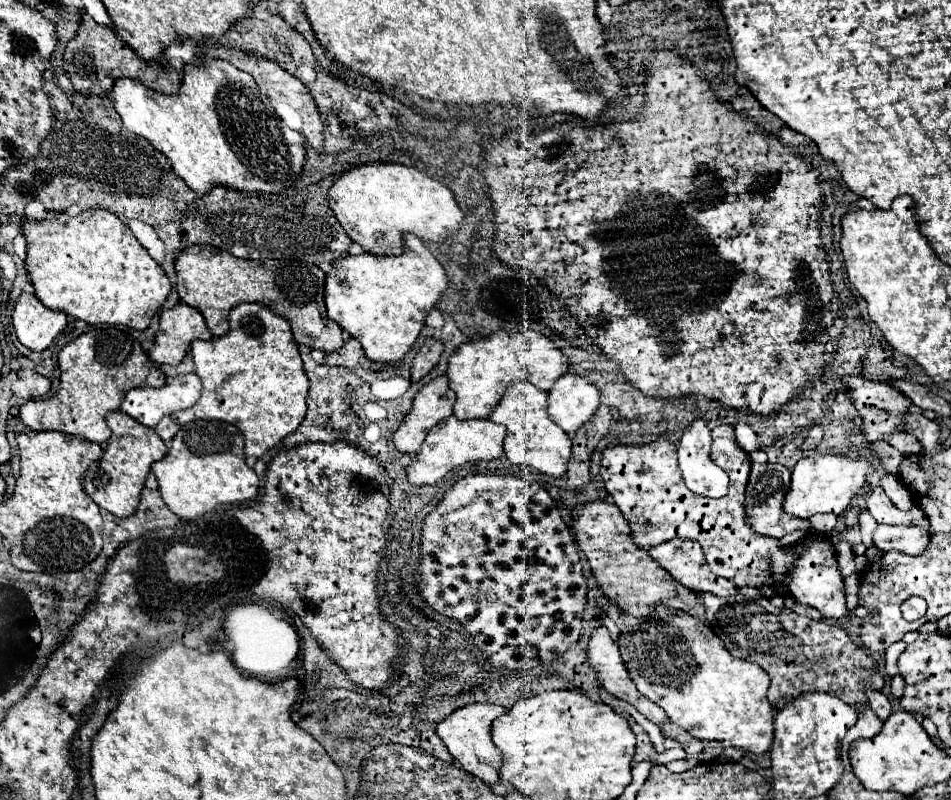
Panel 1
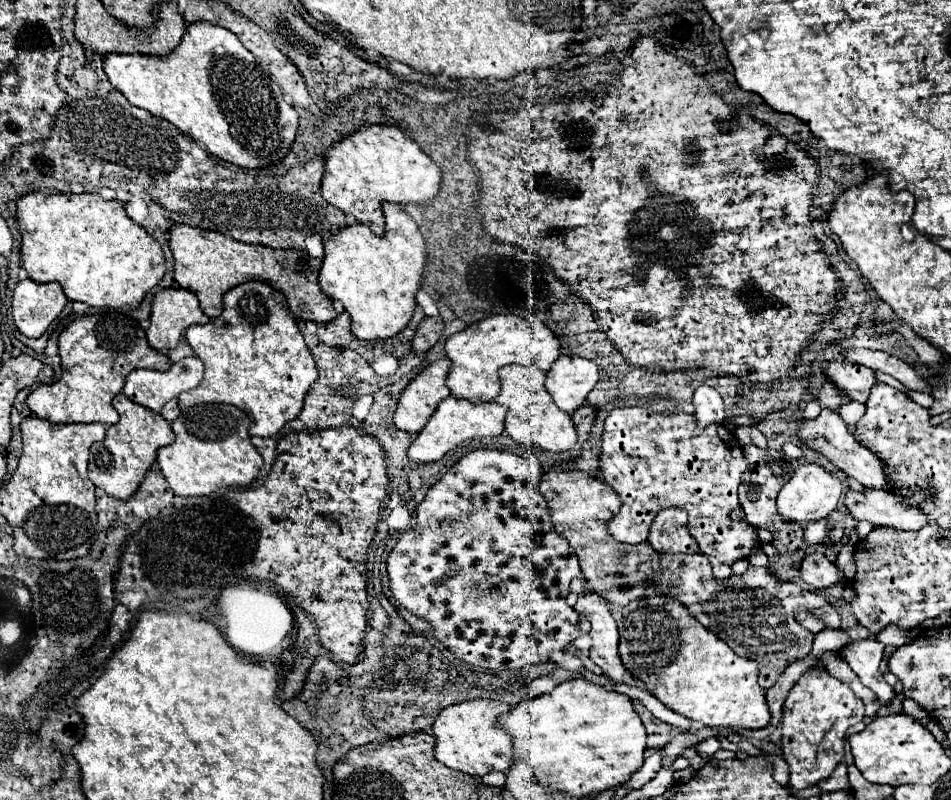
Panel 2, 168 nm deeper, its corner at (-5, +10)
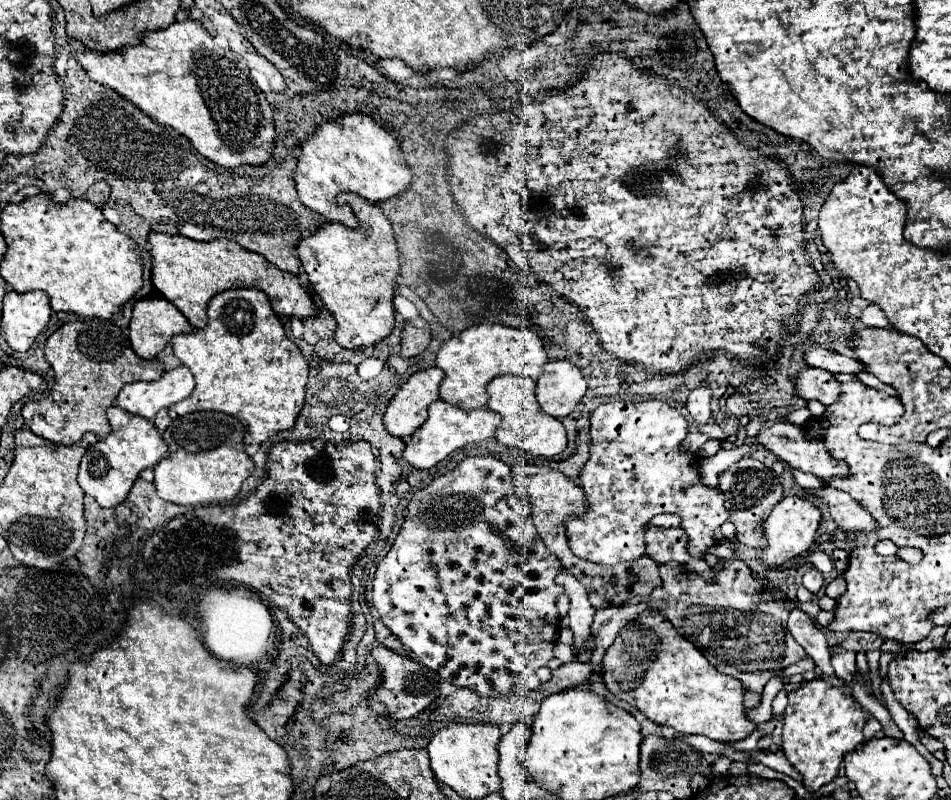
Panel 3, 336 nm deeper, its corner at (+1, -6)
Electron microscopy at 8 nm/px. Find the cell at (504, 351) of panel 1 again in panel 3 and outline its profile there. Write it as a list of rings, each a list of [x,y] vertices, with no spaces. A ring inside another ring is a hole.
[[[503,324],[469,326],[457,336],[449,338],[437,352],[435,364],[445,372],[439,396],[463,410],[477,410],[487,404],[485,386],[501,374],[521,374],[537,380],[543,372],[547,354],[541,338],[533,330],[511,328]]]

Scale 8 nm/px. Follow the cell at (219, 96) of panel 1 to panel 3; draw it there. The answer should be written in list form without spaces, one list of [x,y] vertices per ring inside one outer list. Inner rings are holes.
[[[175,20],[167,28],[147,32],[137,46],[119,52],[77,52],[77,62],[87,74],[111,86],[147,116],[187,136],[211,162],[225,168],[265,164],[275,146],[271,108],[263,90],[251,80],[243,60],[229,48],[213,42],[199,20]]]

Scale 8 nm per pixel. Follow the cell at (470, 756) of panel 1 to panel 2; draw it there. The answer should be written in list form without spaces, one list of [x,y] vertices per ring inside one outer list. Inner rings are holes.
[[[475,698],[445,708],[433,724],[433,734],[437,740],[435,758],[453,770],[473,774],[479,778],[493,770],[505,772],[513,760],[513,744],[509,736],[501,732],[501,728],[497,728],[497,718],[507,710],[509,704],[501,700],[483,700],[483,698]]]

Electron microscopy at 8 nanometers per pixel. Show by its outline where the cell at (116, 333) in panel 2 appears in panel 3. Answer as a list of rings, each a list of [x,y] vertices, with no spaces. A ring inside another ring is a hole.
[[[99,318],[67,322],[53,332],[45,344],[45,358],[55,372],[55,384],[47,398],[23,406],[25,426],[53,444],[73,444],[85,432],[95,432],[97,438],[105,438],[111,432],[105,410],[113,406],[119,390],[127,382],[159,380],[163,374],[163,364],[157,358],[139,358],[121,340],[123,336],[121,328]]]

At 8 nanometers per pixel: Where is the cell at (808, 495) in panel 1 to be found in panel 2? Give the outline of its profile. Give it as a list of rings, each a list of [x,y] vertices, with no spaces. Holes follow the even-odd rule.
[[[807,462],[807,464],[801,464],[795,470],[793,478],[781,488],[781,492],[777,496],[777,510],[783,516],[783,520],[795,520],[801,524],[811,522],[811,520],[819,520],[819,518],[829,516],[837,508],[837,504],[843,496],[843,490],[845,488],[843,488],[841,480],[833,472],[827,472],[819,464]]]

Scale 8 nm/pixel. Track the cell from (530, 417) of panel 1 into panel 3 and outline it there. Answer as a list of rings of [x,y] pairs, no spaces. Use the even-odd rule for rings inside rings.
[[[509,374],[509,376],[499,376],[493,378],[487,384],[487,394],[489,394],[489,410],[499,412],[503,416],[495,438],[509,446],[509,448],[523,448],[527,452],[531,452],[533,456],[557,456],[567,448],[567,436],[565,436],[565,428],[563,424],[545,414],[535,398],[535,382],[527,376],[519,376],[519,374]]]

